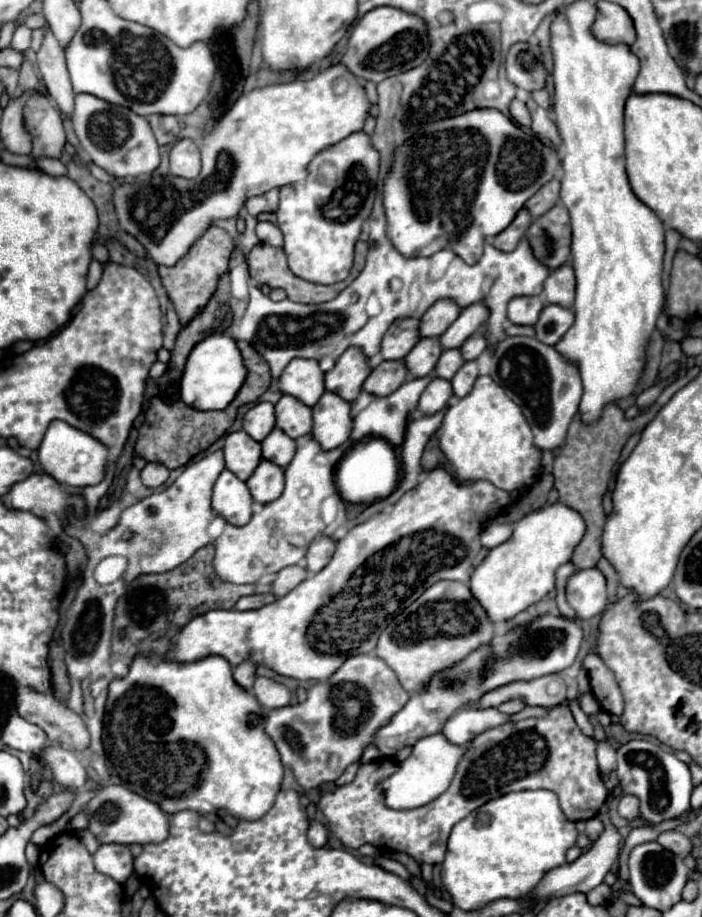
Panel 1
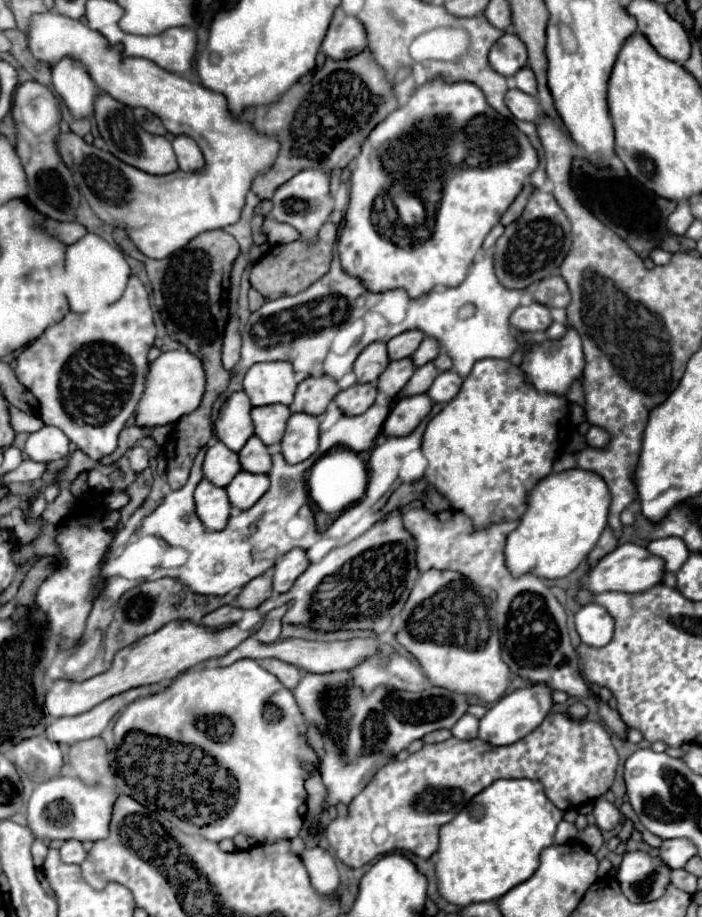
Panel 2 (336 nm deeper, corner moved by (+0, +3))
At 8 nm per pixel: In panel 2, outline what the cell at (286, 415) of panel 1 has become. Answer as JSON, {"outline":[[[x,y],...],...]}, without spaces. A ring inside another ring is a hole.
{"outline":[[[271,404],[271,406],[259,406],[251,410],[253,420],[253,432],[265,446],[279,444],[281,432],[285,432],[285,420],[289,420],[291,412],[289,406],[283,404]]]}

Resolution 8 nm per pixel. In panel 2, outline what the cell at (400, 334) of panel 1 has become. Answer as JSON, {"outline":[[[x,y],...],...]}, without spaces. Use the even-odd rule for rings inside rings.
{"outline":[[[373,342],[369,344],[355,360],[353,364],[353,372],[357,376],[359,384],[367,384],[367,382],[375,382],[377,376],[387,368],[389,364],[389,356],[385,352],[385,344],[383,342]]]}

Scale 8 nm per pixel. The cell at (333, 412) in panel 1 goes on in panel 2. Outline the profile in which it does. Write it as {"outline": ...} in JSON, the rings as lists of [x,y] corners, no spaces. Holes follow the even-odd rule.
{"outline":[[[293,414],[281,438],[281,454],[287,464],[299,464],[315,454],[319,446],[319,420],[315,416]]]}

